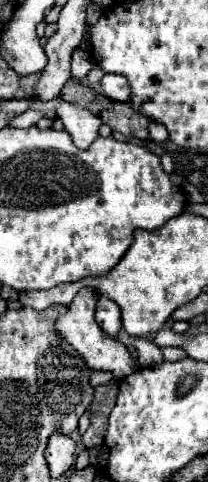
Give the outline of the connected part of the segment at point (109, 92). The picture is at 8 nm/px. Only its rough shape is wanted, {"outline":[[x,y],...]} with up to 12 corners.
{"outline":[[106,74],[100,82],[104,96],[130,100],[130,84],[120,74]]}

